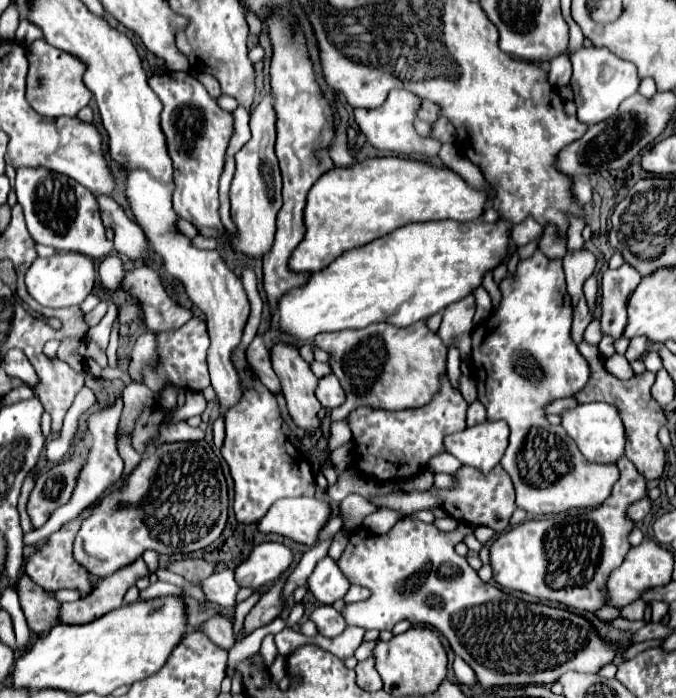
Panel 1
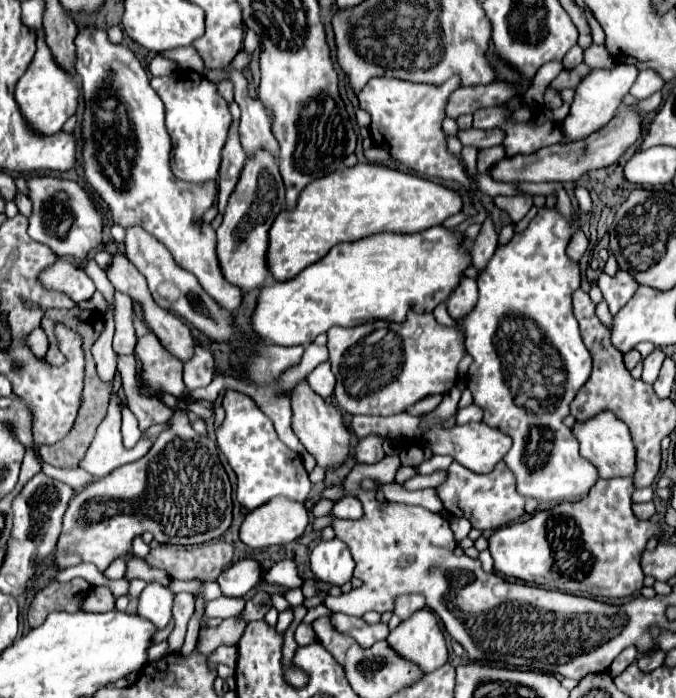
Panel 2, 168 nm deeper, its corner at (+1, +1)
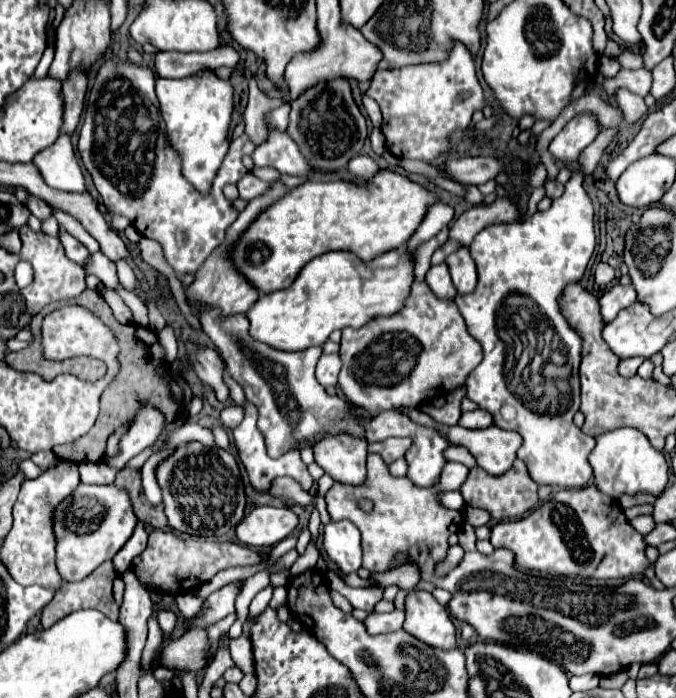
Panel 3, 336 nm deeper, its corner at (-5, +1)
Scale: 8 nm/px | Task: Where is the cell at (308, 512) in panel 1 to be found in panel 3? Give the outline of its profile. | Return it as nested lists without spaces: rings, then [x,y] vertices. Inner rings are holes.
[[[260,506],[254,508],[238,526],[238,540],[246,546],[264,548],[274,546],[294,532],[298,526],[298,516],[290,508]]]

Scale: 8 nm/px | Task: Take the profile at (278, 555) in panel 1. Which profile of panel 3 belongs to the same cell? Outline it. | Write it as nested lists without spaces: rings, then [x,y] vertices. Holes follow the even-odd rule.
[[[234,580],[234,582],[226,584],[226,586],[222,586],[220,590],[212,592],[204,600],[202,616],[196,618],[196,620],[192,620],[190,626],[202,626],[202,628],[206,628],[206,626],[222,620],[224,616],[228,616],[234,610],[234,602],[236,602],[240,590],[242,590],[242,582]]]

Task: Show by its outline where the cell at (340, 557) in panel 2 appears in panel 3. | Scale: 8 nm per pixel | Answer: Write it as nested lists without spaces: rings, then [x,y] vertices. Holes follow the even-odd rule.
[[[350,520],[324,526],[324,550],[342,574],[356,572],[362,566],[360,530]]]

